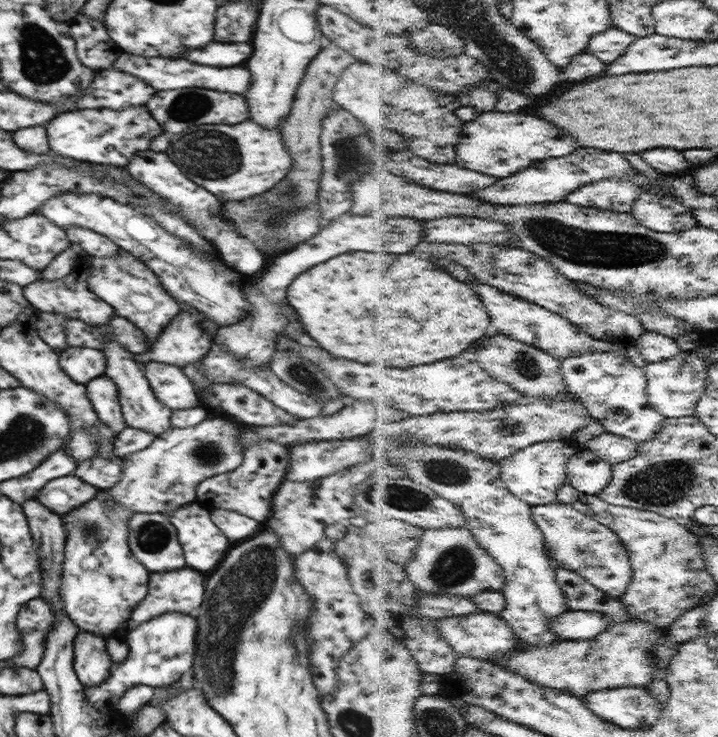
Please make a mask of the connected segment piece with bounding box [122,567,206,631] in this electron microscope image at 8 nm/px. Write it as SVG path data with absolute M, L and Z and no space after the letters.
M184 567L174 571L153 572L149 574L148 592L146 596L137 603L131 612L130 618L124 622L129 631L134 630L139 624L160 616L165 612L181 612L190 614L192 610L198 610L202 604L205 593L204 574L196 572L196 569Z

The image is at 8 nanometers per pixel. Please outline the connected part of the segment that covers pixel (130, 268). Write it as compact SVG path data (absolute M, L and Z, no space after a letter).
M120 249L116 258L92 258L88 288L111 304L118 317L126 318L142 330L149 340L149 350L159 332L164 326L168 326L181 310L179 302L163 289L158 276L144 262L140 262L124 249Z

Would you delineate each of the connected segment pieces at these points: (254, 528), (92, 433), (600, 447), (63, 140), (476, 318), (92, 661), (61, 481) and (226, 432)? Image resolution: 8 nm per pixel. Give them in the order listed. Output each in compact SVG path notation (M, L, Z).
M222 508L210 511L214 524L231 544L238 544L258 534L258 522L239 512Z
M97 420L95 426L84 428L71 435L70 442L67 444L67 451L71 457L75 458L75 463L91 459L97 456L97 442L106 437L115 437L110 428L101 420Z
M606 431L588 441L584 447L590 448L612 464L620 464L636 458L640 454L641 444L638 441Z
M126 108L120 112L112 110L76 110L60 114L48 124L50 148L62 156L110 166L128 166L130 158L140 150L148 150L150 142L162 134L162 126L142 108Z
M350 252L350 254L342 254L336 256L332 260L326 260L324 264L312 266L310 270L302 272L288 288L288 300L290 306L298 312L302 326L306 328L306 332L318 342L320 348L324 348L326 352L330 352L332 356L338 358L348 358L348 360L356 360L362 364L378 364L378 366L398 366L398 368L408 368L408 366L420 366L420 364L430 364L430 362L438 362L438 360L446 360L452 356L458 356L462 352L466 352L468 348L472 348L480 338L490 336L493 332L493 317L490 315L489 308L486 308L484 300L478 296L476 288L460 282L458 278L454 278L450 272L442 270L436 262L432 260L422 260L420 256L414 254L378 254L378 252Z
M79 633L73 642L73 667L82 687L98 686L105 682L112 661L106 650L107 636Z
M69 474L50 480L41 488L37 499L47 509L64 516L92 500L98 491L99 488L80 480L74 474Z
M206 418L188 428L170 427L150 446L123 458L122 478L105 489L109 498L134 513L171 512L194 502L195 488L207 478L232 472L243 462L243 425L228 418Z

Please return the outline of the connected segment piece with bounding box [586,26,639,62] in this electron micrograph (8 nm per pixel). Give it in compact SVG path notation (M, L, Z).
M610 27L606 32L596 35L586 51L594 53L595 56L606 62L616 62L620 56L624 56L628 52L628 48L633 46L638 37L620 27Z

